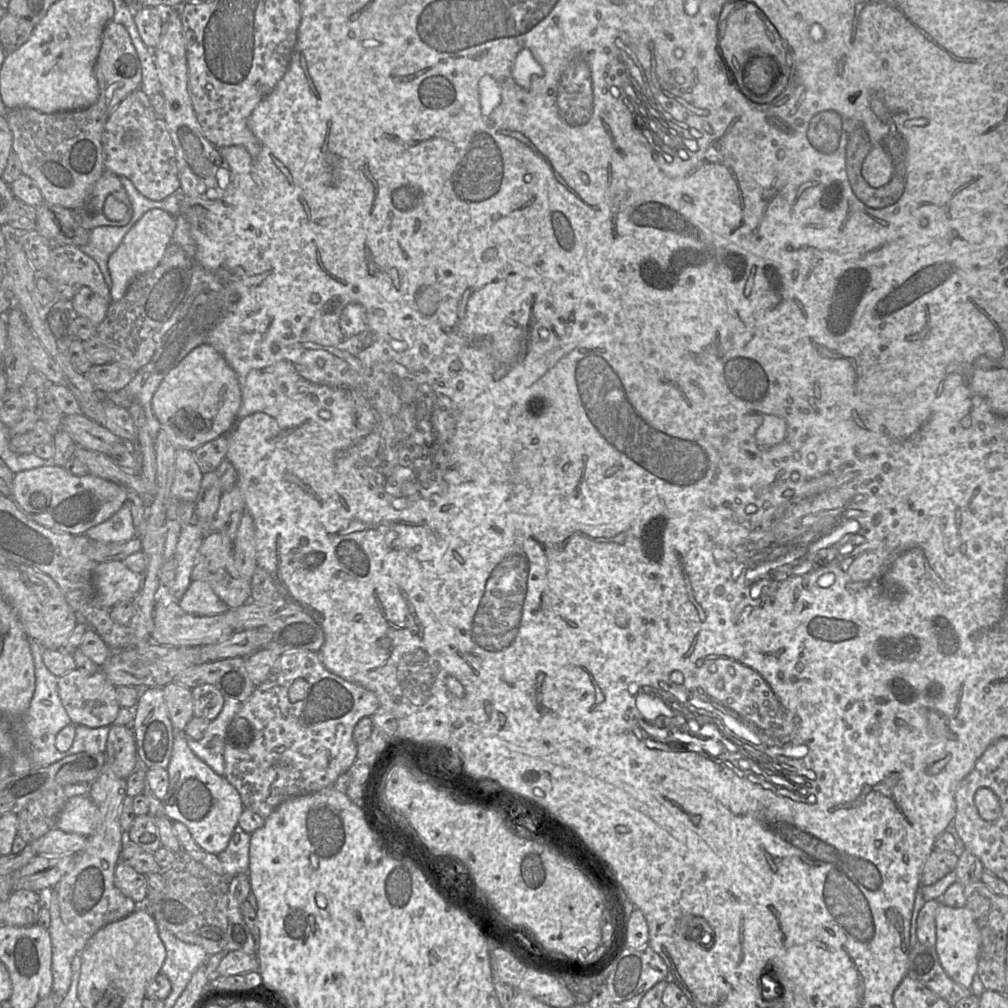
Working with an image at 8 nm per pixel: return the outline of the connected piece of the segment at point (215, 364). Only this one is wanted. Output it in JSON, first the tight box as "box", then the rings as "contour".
{"box":[152,342,241,451],"contour":[[[207,342],[194,348],[163,379],[152,398],[152,410],[168,441],[176,449],[194,451],[203,444],[227,435],[241,406],[241,388],[236,373],[224,357]]]}

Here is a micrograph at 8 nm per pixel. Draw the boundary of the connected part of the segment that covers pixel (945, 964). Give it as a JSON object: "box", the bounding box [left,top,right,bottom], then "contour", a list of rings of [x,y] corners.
{"box":[934,904,981,988],"contour":[[[940,904],[936,909],[935,925],[934,947],[944,971],[954,982],[970,988],[977,972],[981,948],[981,933],[972,911],[966,907],[953,908]]]}

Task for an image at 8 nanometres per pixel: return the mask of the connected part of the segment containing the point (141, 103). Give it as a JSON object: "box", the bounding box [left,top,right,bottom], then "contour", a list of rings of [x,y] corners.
{"box":[102,89,179,201],"contour":[[[140,89],[129,94],[111,113],[105,124],[102,145],[105,170],[128,178],[146,198],[161,201],[179,194],[176,152],[170,133],[163,117],[155,114]]]}

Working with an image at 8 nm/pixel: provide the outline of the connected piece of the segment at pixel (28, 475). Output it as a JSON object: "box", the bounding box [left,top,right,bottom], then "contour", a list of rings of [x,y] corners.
{"box":[11,466,131,535],"contour":[[[42,466],[13,476],[11,498],[32,521],[54,532],[85,535],[90,528],[108,520],[131,498],[123,486],[91,474],[76,476],[57,466]]]}

